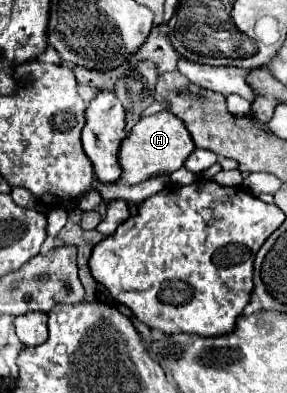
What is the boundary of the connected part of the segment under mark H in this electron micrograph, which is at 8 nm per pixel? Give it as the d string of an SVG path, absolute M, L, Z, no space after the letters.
M158 112L154 116L140 118L140 122L132 128L132 132L126 136L124 144L120 144L118 150L118 162L122 168L120 182L134 186L152 176L172 174L174 170L182 168L184 160L192 154L194 148L196 146L190 138L190 132L184 128L182 120L176 118L172 112Z

